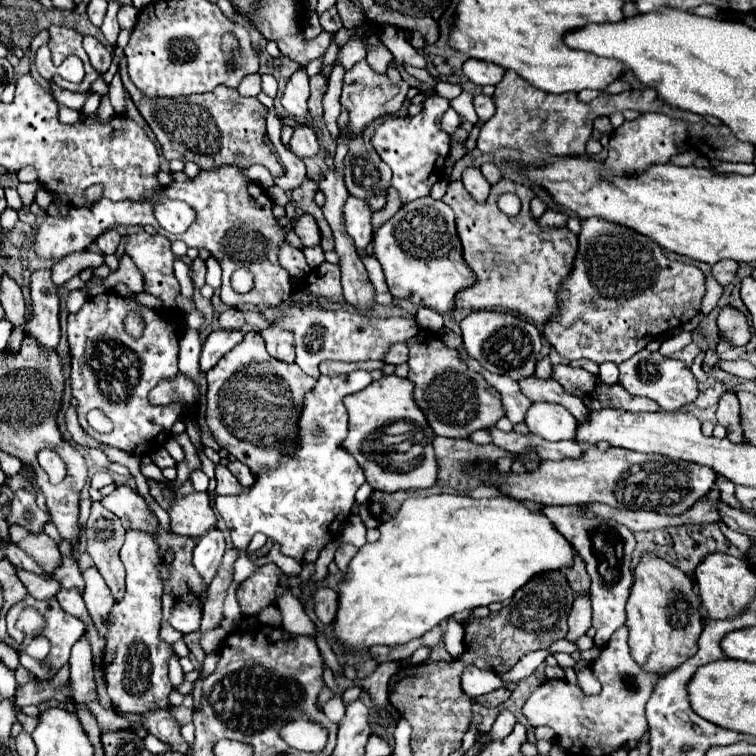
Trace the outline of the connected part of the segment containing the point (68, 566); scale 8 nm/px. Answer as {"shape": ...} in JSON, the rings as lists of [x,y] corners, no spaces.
{"shape":[[[62,558],[62,566],[54,572],[54,578],[60,580],[62,588],[76,588],[76,590],[84,592],[84,580],[78,570],[78,564],[72,562],[70,558]]]}

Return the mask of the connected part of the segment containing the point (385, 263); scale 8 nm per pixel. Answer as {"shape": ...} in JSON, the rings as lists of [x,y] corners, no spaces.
{"shape":[[[430,196],[400,208],[392,220],[376,232],[374,252],[394,298],[428,306],[440,314],[452,312],[454,296],[462,288],[476,284],[476,276],[462,256],[462,242],[456,232],[452,208]]]}

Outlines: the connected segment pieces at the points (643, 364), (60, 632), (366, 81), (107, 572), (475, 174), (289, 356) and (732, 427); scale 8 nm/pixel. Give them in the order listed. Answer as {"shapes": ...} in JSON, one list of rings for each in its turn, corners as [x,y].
{"shapes":[[[[642,350],[642,352],[634,354],[630,360],[622,362],[618,368],[620,368],[620,384],[630,394],[654,400],[660,406],[660,410],[664,410],[664,412],[684,410],[686,406],[690,406],[698,398],[696,378],[690,372],[690,368],[676,358],[662,356],[660,352]]],[[[26,596],[26,600],[20,600],[18,604],[14,604],[14,608],[10,608],[10,612],[6,614],[8,634],[16,642],[22,642],[22,638],[24,638],[24,634],[16,628],[16,618],[26,606],[38,608],[44,614],[44,618],[46,618],[46,628],[44,628],[42,636],[46,636],[50,640],[52,648],[50,648],[50,654],[42,662],[46,664],[46,668],[50,668],[50,676],[54,676],[62,666],[68,664],[72,646],[84,634],[84,624],[78,618],[66,614],[60,608],[56,596],[52,596],[48,600],[36,600],[32,596]]],[[[360,60],[358,64],[354,64],[354,68],[346,70],[344,78],[342,78],[342,96],[340,96],[340,104],[344,108],[348,108],[350,112],[350,130],[352,136],[354,134],[362,134],[362,130],[366,128],[368,122],[380,118],[380,116],[388,116],[388,114],[396,114],[400,110],[400,106],[406,100],[406,94],[410,90],[410,82],[402,80],[398,84],[390,82],[390,78],[386,74],[378,74],[374,72],[366,60]]],[[[100,502],[92,504],[90,518],[84,526],[84,536],[88,552],[106,580],[114,600],[122,600],[124,594],[124,564],[120,560],[120,548],[124,544],[126,530],[122,528],[118,516],[108,512]]],[[[466,168],[464,172],[462,172],[462,182],[464,182],[464,186],[466,186],[466,190],[472,194],[472,198],[474,200],[478,200],[478,202],[484,202],[486,198],[488,198],[488,194],[490,194],[490,186],[488,186],[488,182],[484,180],[484,176],[482,176],[482,172],[480,172],[480,168]]],[[[270,326],[262,332],[262,338],[266,340],[266,348],[272,358],[278,358],[282,362],[294,362],[294,336],[278,326]]],[[[724,394],[720,398],[718,410],[716,410],[716,420],[720,426],[728,430],[728,440],[734,444],[744,444],[746,438],[740,428],[740,404],[736,394]]]]}

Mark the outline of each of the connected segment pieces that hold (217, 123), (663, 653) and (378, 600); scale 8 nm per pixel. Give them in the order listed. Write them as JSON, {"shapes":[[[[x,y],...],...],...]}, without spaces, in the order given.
{"shapes":[[[[120,56],[118,72],[122,76],[124,88],[134,100],[138,112],[152,128],[156,140],[162,146],[166,160],[184,160],[196,162],[200,170],[218,168],[230,164],[236,168],[250,168],[254,164],[266,166],[272,176],[282,176],[284,168],[276,160],[276,154],[270,150],[266,140],[266,108],[257,97],[243,97],[238,90],[226,88],[220,84],[212,92],[194,94],[194,96],[176,96],[176,98],[148,98],[138,92],[126,72],[126,58]]],[[[642,556],[634,570],[634,584],[626,604],[628,646],[632,658],[650,674],[668,674],[684,664],[698,650],[702,618],[698,614],[698,594],[692,580],[658,556]]],[[[458,494],[408,498],[394,518],[380,524],[380,530],[380,540],[358,550],[348,566],[346,582],[340,584],[338,614],[332,628],[344,648],[368,650],[376,644],[406,644],[458,612],[504,602],[534,576],[570,568],[574,562],[572,544],[562,538],[554,524],[508,496],[482,500]]]]}

